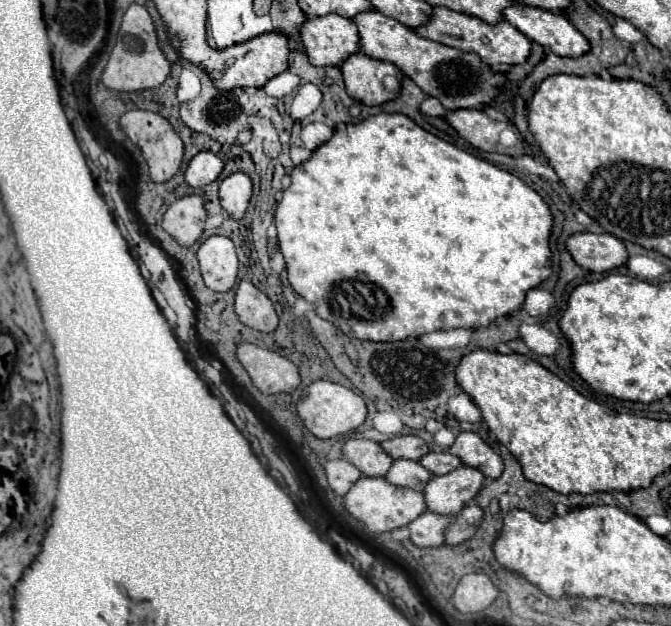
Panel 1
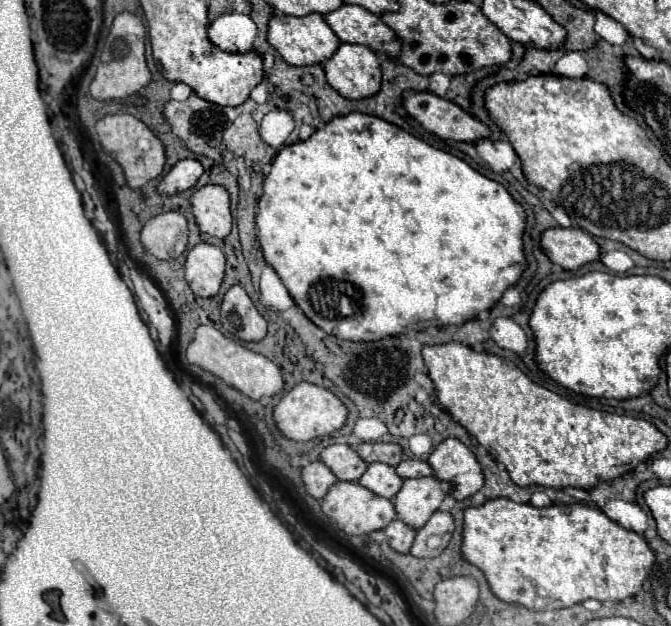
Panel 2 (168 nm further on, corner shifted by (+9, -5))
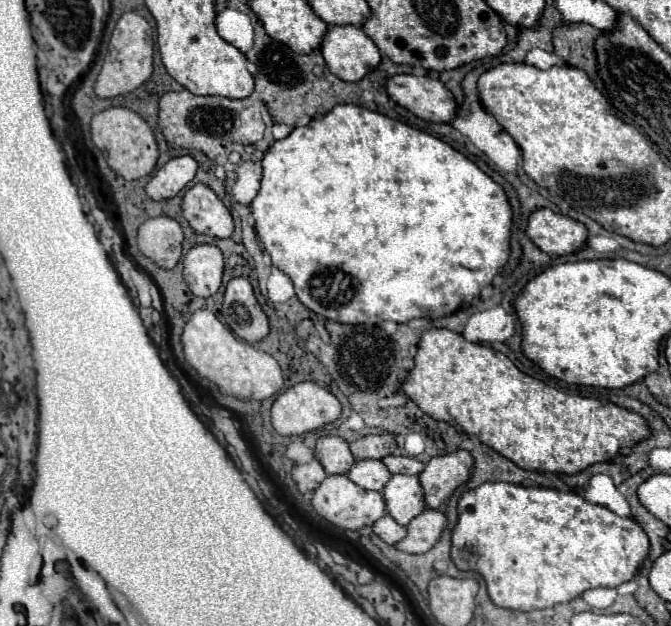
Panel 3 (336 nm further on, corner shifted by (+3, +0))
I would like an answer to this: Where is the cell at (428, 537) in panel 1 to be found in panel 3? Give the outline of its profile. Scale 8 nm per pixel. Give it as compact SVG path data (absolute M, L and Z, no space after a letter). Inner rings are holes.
M384 515L384 519L378 519L374 525L372 525L372 529L374 529L374 533L382 539L382 541L386 541L386 543L390 543L390 545L396 545L398 541L402 541L404 537L406 537L406 527L404 525L400 525L400 523L396 523L390 515Z

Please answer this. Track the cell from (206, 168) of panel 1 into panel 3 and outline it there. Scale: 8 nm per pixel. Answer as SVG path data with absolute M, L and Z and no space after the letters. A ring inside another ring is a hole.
M182 155L182 157L170 159L148 181L146 193L152 199L156 199L156 201L160 201L160 199L172 199L178 191L182 191L194 179L196 171L198 171L198 163L190 155Z

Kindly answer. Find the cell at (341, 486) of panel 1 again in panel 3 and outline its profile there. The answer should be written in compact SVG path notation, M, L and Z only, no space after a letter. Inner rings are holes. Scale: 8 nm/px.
M314 459L314 461L306 463L306 465L294 465L292 477L294 477L300 493L312 493L312 491L316 491L316 487L326 479L326 471L324 471L324 467Z

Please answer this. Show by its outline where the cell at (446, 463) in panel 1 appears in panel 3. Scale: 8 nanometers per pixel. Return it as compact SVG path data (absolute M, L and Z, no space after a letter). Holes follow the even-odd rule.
M388 455L388 459L382 459L384 465L392 471L392 473L404 473L404 475L420 475L424 471L424 463L418 461L416 457L410 455Z

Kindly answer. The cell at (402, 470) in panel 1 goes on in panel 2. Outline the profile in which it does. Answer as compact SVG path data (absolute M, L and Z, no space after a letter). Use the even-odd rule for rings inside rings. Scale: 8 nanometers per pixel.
M368 464L366 472L358 478L358 484L368 488L370 492L384 496L384 498L394 498L394 494L402 486L402 478L396 474L396 470L388 464Z

